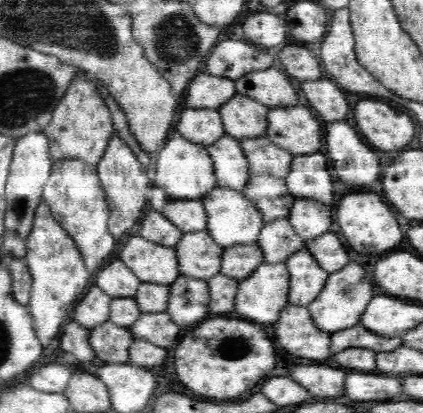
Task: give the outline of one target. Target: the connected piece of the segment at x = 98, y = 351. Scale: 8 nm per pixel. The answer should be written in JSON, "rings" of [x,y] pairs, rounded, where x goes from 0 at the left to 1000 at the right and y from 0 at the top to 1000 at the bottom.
{"rings":[[[258,775],[213,794],[210,833],[225,847],[227,874],[234,881],[305,881],[305,840],[319,823],[303,794]]]}

